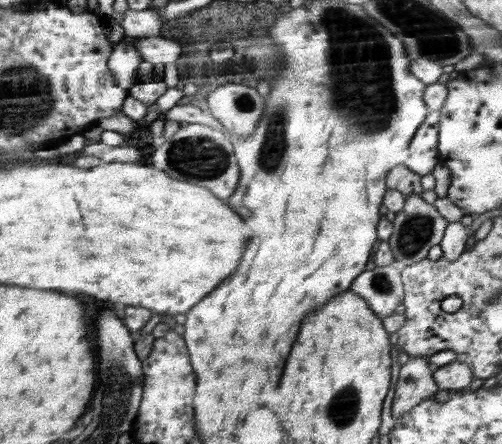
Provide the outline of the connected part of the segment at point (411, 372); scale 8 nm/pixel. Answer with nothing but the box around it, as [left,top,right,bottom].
[391,356,438,419]

